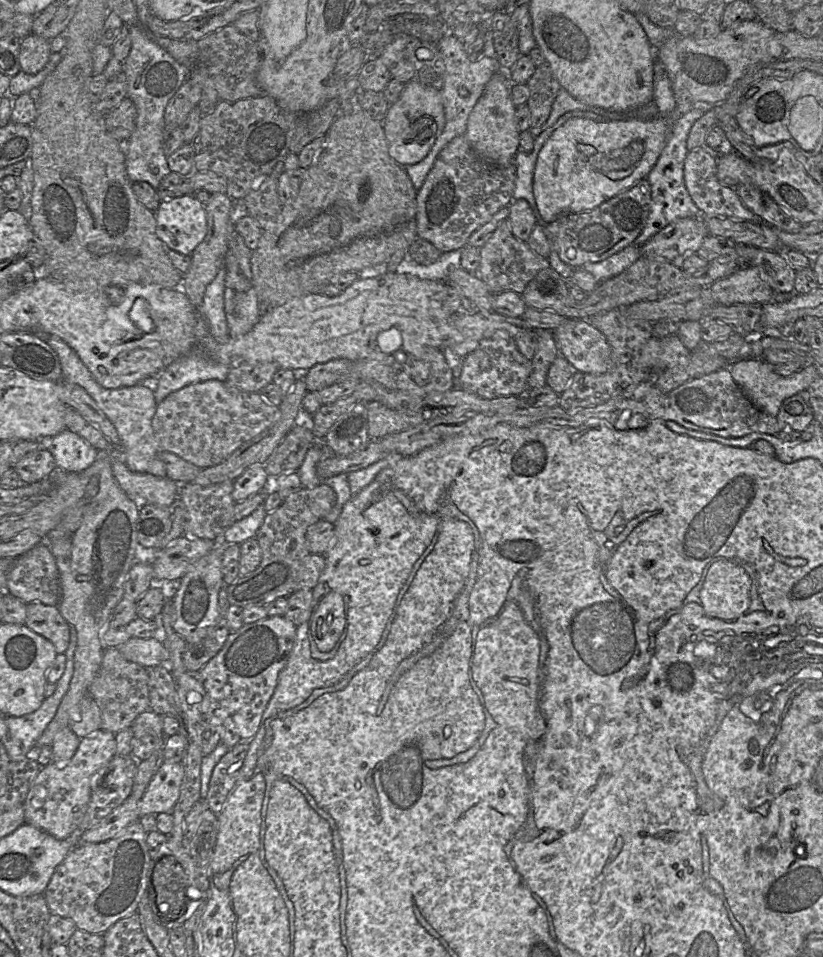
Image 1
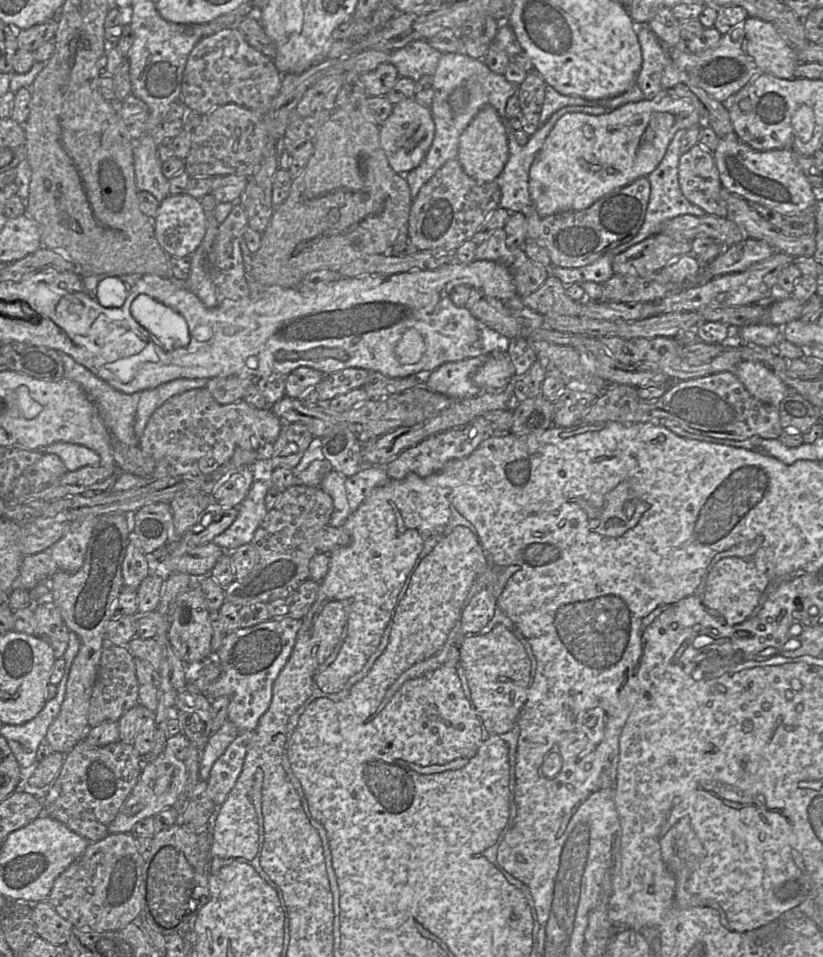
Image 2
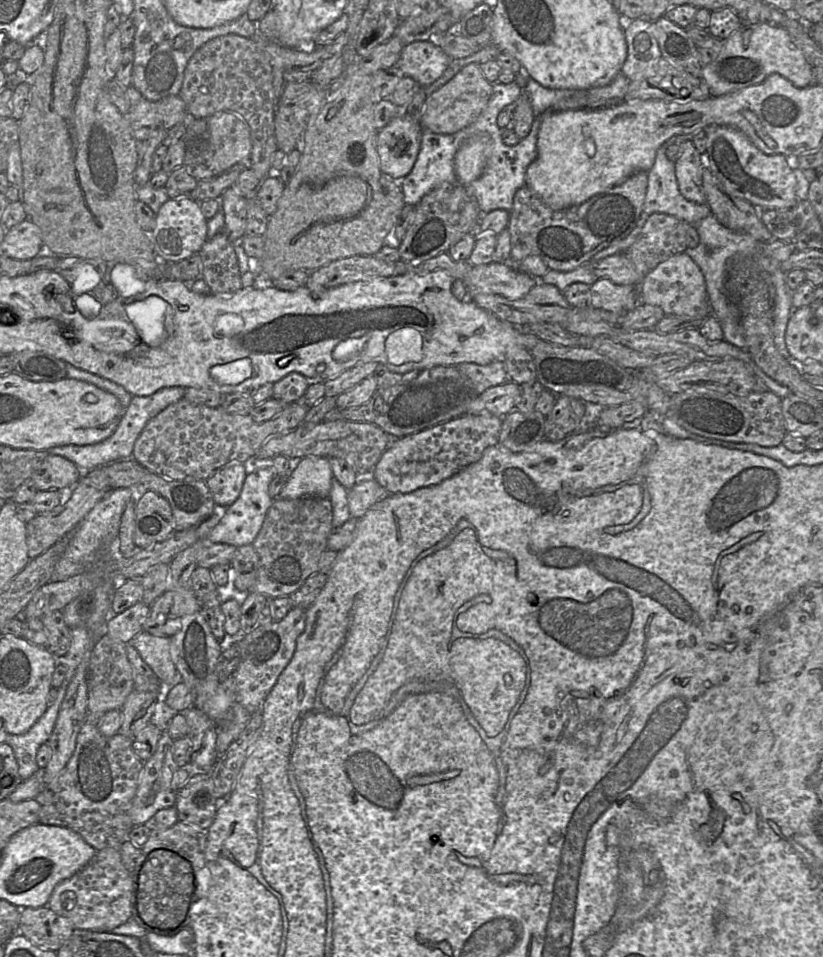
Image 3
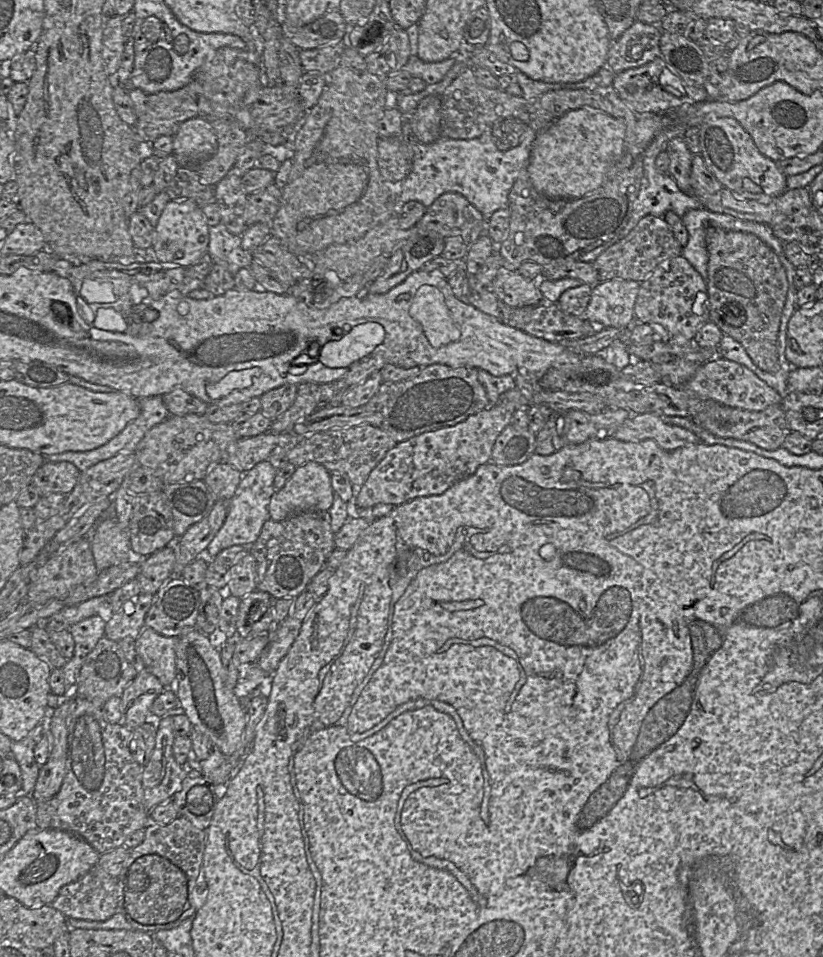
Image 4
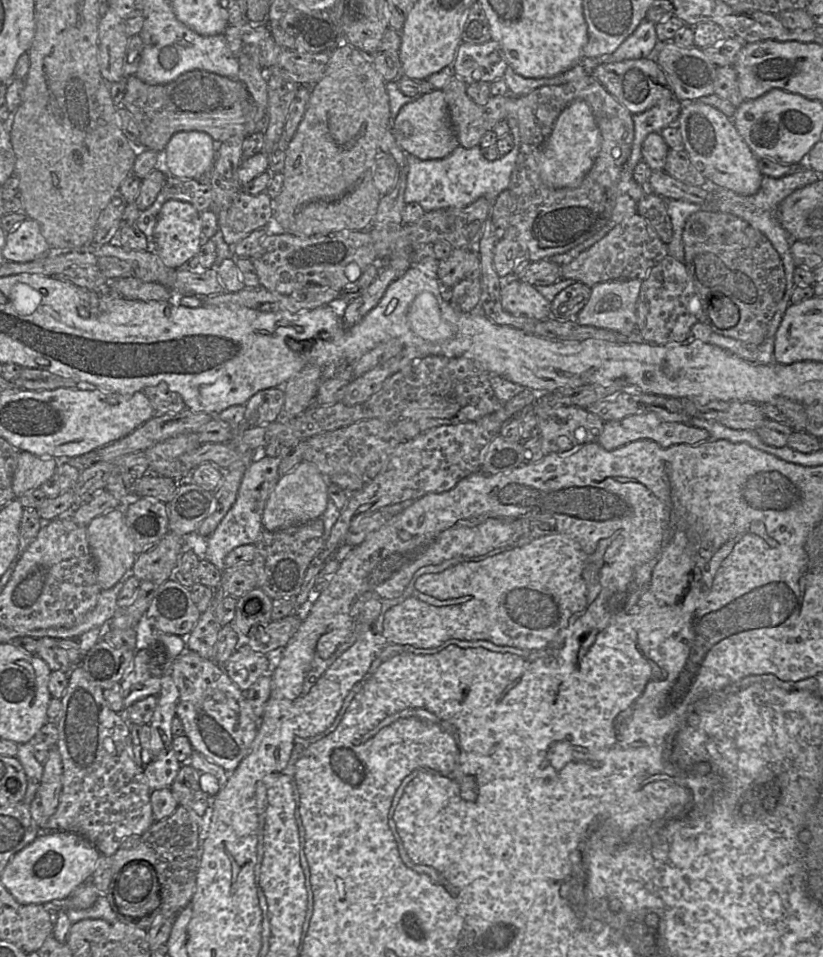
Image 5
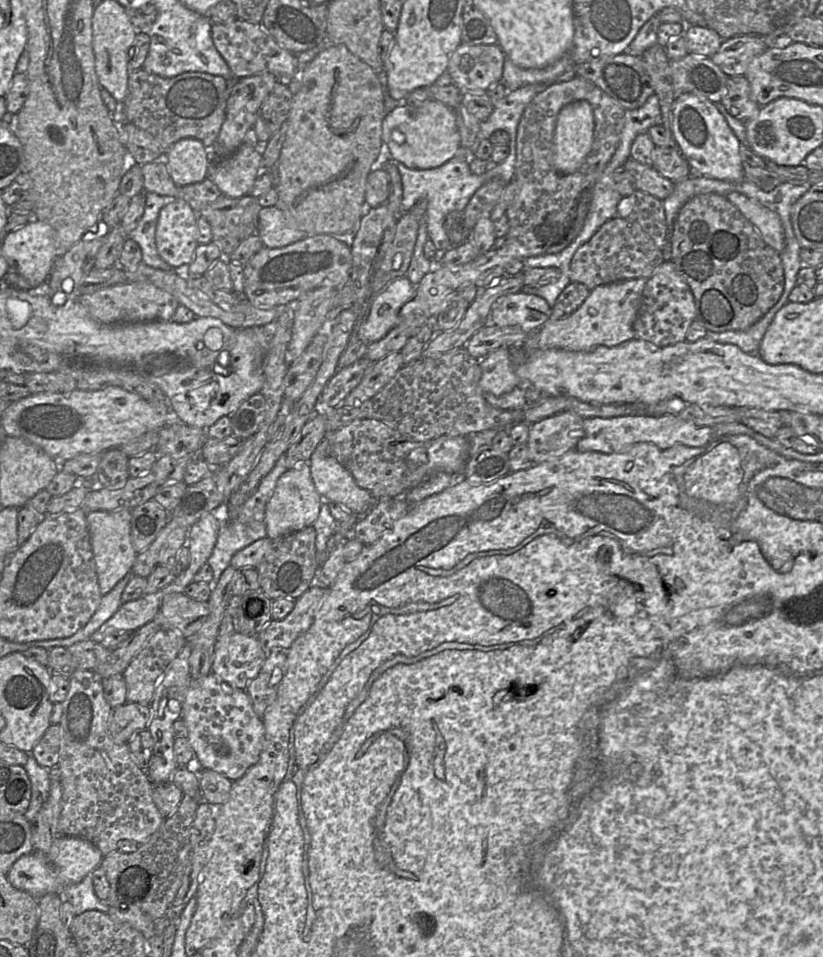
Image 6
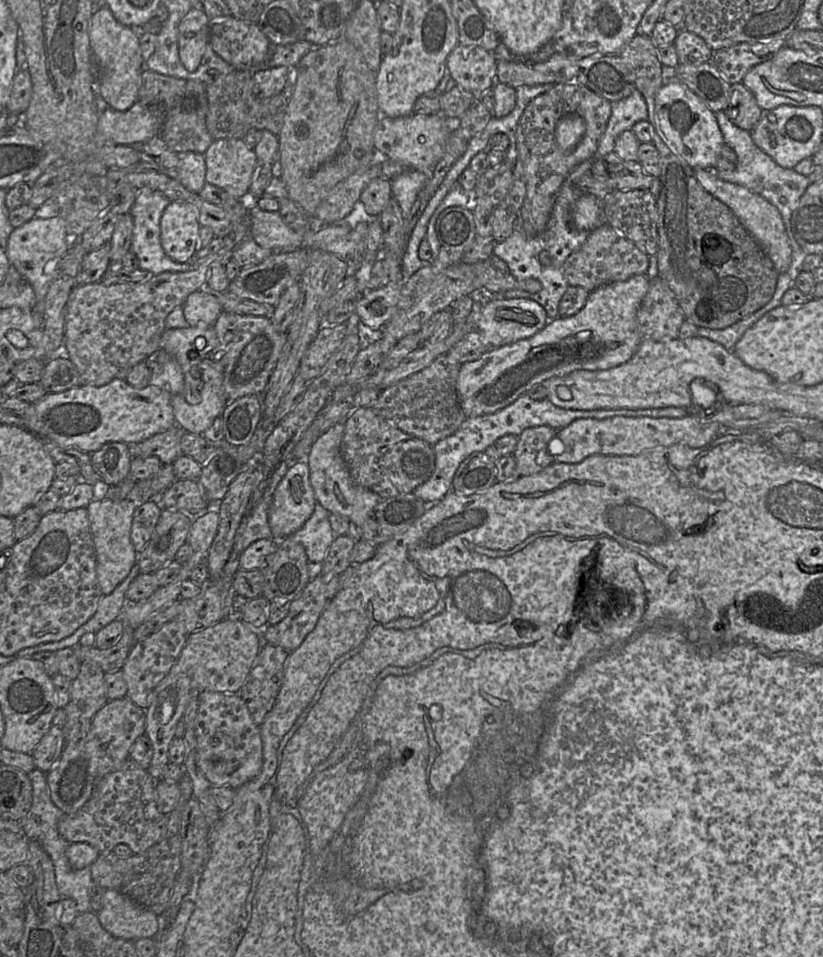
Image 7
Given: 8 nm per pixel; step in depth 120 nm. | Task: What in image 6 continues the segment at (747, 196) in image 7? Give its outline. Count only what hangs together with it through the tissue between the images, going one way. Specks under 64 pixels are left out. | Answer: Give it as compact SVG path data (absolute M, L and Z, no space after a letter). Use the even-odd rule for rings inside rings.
M730 192L726 198L754 225L770 247L779 253L784 249L784 228L776 212L739 192Z

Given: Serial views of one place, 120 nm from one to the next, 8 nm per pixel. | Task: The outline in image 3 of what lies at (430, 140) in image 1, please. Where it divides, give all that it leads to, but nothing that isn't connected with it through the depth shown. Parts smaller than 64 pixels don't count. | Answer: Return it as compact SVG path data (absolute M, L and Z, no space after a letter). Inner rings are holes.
M408 115L393 118L378 131L377 151L381 170L398 181L408 175L417 159L423 127Z

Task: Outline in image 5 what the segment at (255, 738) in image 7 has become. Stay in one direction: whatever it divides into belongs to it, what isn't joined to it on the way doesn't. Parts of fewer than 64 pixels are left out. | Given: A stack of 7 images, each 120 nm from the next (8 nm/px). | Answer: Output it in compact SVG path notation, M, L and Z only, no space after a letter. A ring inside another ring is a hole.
M188 649L171 660L169 672L179 690L176 716L181 719L185 735L189 738L194 751L200 752L210 761L232 773L252 749L260 722L249 705L245 693L230 679L221 665Z

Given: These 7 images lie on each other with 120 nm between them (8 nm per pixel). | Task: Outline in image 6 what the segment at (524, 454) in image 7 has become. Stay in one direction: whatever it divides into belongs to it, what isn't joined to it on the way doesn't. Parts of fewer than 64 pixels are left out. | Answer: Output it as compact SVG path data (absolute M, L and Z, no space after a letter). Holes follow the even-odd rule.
M563 411L531 424L526 442L531 466L575 449L584 436L583 421L576 413Z

